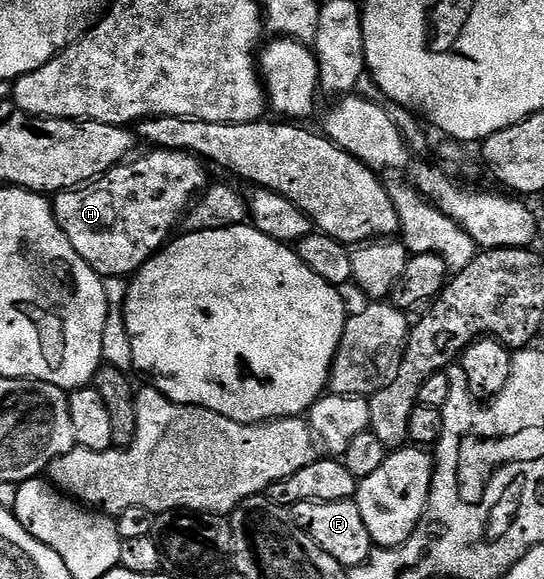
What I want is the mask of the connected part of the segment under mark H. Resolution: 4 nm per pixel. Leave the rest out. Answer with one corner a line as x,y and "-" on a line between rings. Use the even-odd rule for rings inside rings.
148,149
145,155
138,155
110,168
107,175
87,185
55,192
51,200
60,227
66,237
70,237
70,245
78,249
78,257
85,259
101,277
135,275
150,256
173,238
176,222
187,216
192,204
210,183
205,160
189,151

